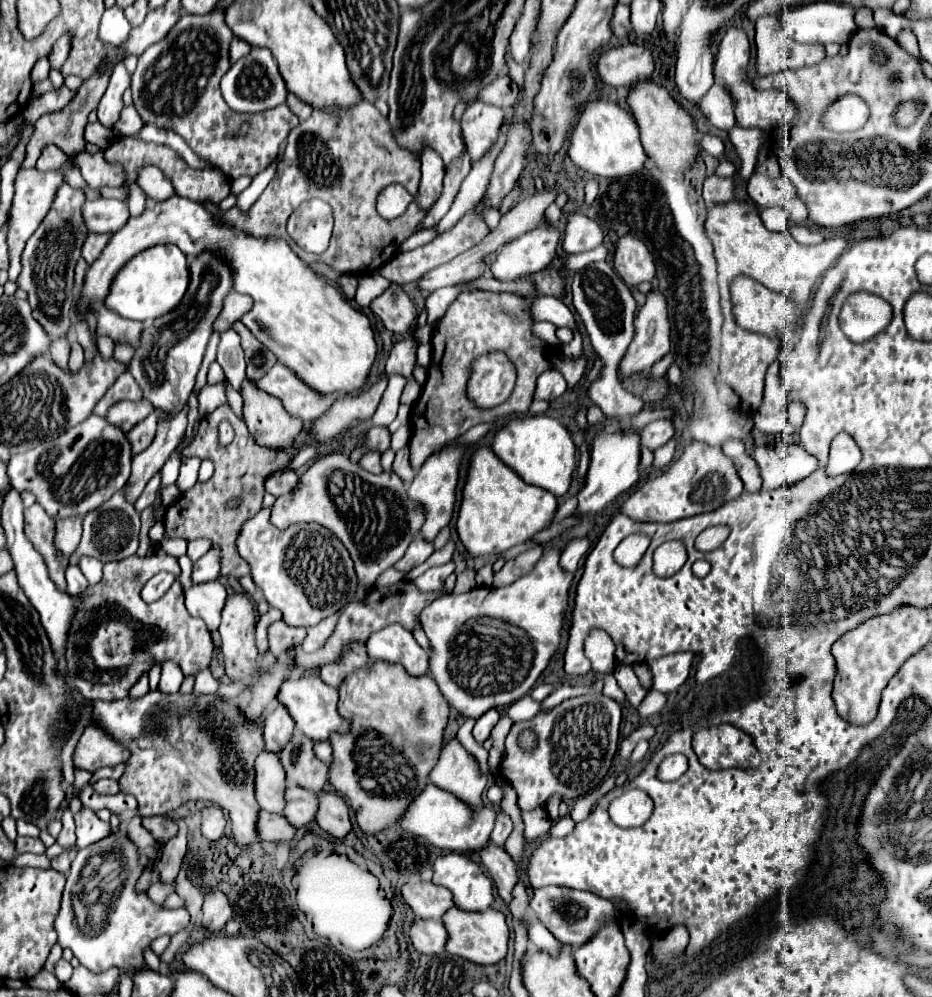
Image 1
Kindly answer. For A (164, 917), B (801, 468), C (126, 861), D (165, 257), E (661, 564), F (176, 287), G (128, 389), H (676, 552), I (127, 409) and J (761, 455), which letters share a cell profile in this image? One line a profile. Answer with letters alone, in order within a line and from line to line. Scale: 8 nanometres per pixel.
A C
B J
D F
E H
G
I

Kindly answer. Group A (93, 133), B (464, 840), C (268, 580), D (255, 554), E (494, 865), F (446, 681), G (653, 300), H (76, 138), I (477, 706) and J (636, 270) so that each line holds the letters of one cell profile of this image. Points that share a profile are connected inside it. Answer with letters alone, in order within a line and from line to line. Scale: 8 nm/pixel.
A
B
C D
E
F I
G
H
J

